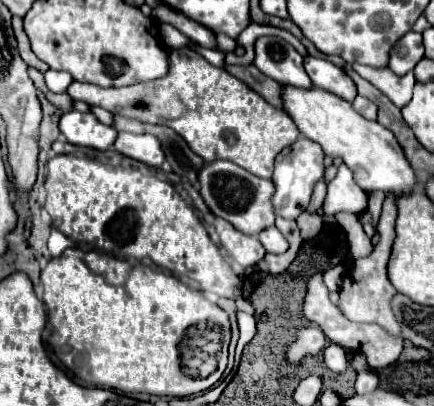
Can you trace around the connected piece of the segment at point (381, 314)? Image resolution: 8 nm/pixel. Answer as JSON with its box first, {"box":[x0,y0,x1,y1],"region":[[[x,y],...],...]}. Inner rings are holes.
{"box":[339,194,401,336],"region":[[[387,194],[385,202],[383,202],[383,212],[379,218],[379,242],[373,248],[373,252],[365,258],[357,258],[353,260],[353,270],[349,272],[349,276],[343,280],[341,292],[339,292],[339,310],[343,312],[345,318],[353,320],[353,322],[373,322],[383,326],[385,332],[397,336],[401,334],[401,326],[397,326],[397,320],[393,318],[389,300],[397,294],[397,290],[391,286],[389,278],[387,278],[387,262],[389,262],[389,254],[391,254],[391,244],[395,238],[395,196]]]}

